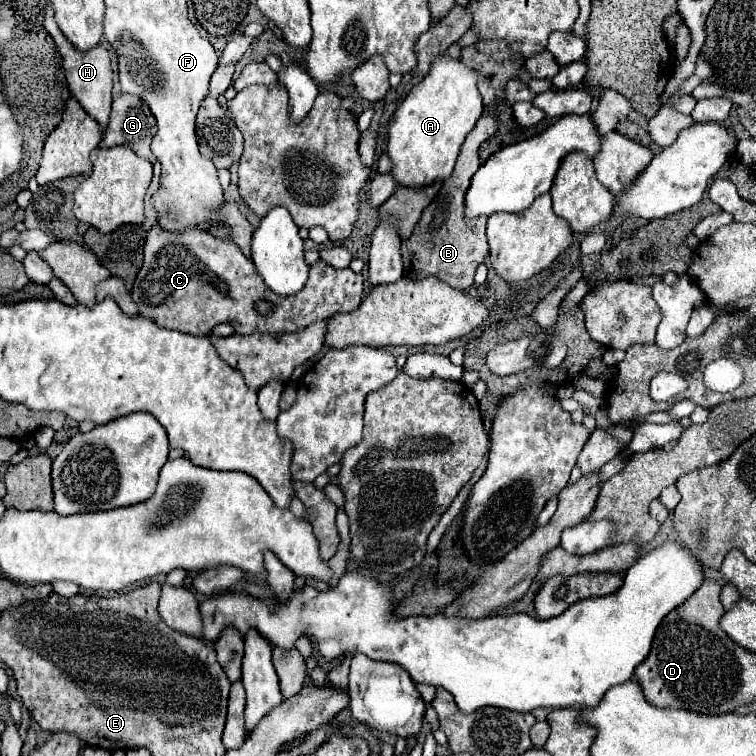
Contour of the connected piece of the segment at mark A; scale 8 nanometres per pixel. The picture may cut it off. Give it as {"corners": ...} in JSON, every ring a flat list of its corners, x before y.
{"corners":[[443,54,429,70,429,74,413,86,413,90,407,94,407,98,401,102,401,106,395,110,389,122,389,142,387,142,387,156,393,164,391,176,395,176,397,184,409,186,409,188,421,188,429,186,435,180,445,180,451,176,455,160,459,156,459,148,465,140,465,136,475,128,477,120,483,114,483,98,477,90,477,72,469,66,465,66,461,60,453,60,447,54]]}

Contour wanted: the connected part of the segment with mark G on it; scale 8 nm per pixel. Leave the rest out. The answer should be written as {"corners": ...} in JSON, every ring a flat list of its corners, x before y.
{"corners":[[121,94,113,100,111,120,99,146,101,148,111,148,117,144,129,146,139,156,145,156,155,164,155,158,149,150,155,132,157,126,149,106,139,96]]}

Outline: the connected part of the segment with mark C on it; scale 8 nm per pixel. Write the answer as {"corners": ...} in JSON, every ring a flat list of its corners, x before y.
{"corners":[[155,222,147,236,145,262,137,272,131,296,139,314,157,320,163,328,185,334,209,334,219,322,229,322,237,334,253,334,255,330,259,334,283,334,297,332,309,322,339,312,353,312,363,298,363,276,351,268,333,268,317,260,301,292,277,296,261,282,253,262,233,242,219,240,197,228,169,232]]}

